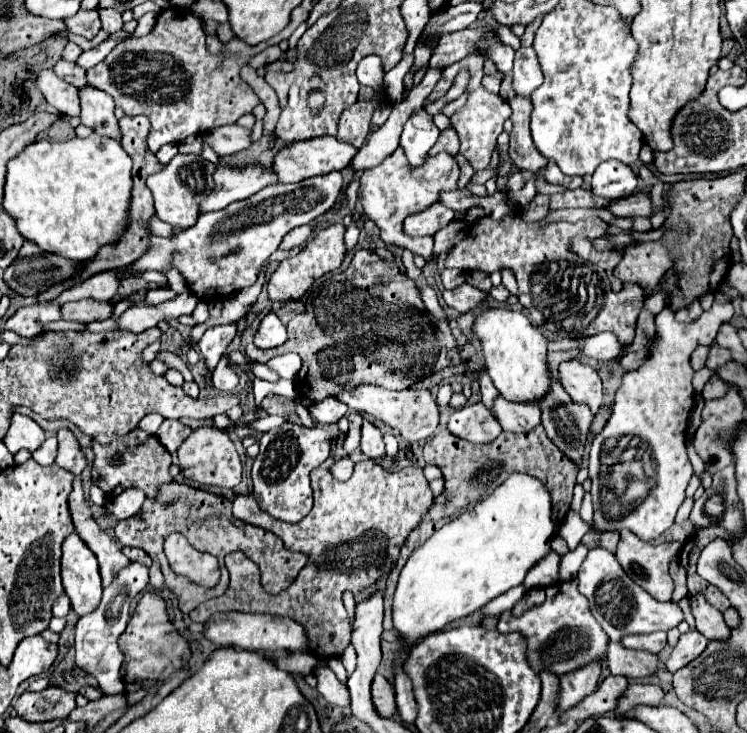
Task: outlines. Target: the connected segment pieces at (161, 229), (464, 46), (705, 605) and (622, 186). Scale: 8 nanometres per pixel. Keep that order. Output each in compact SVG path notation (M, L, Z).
M152 217L152 221L150 221L150 231L152 231L152 235L170 237L170 233L172 233L172 227L170 227L170 225L166 225L164 221L160 221L158 217Z
M472 29L442 35L428 65L442 69L442 67L448 67L448 65L464 59L470 53L478 53L478 49L474 49L474 47L480 39L486 39L486 37L496 39L496 35L492 31L482 33L482 31L472 31Z
M692 593L688 595L690 601L690 609L692 615L696 619L696 629L706 637L706 639L728 639L730 637L730 629L722 617L722 613L718 609L714 609L704 597L702 593Z
M604 161L592 175L592 193L606 199L628 197L632 195L636 185L636 173L620 161Z

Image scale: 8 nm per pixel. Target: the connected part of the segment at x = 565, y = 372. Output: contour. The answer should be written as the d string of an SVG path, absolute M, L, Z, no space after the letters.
M570 359L560 363L558 377L574 403L584 403L594 415L598 413L602 407L602 381L592 367Z

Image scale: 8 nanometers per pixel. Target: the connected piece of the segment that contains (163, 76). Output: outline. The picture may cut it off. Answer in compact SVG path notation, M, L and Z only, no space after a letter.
M168 7L156 17L156 25L150 35L142 39L128 39L122 41L110 55L98 63L96 67L88 69L88 83L96 89L102 89L108 93L116 107L122 107L126 115L146 115L152 123L152 135L148 137L148 149L156 153L166 143L182 143L190 135L204 135L210 133L210 129L232 125L242 115L250 113L258 103L258 95L252 91L252 87L240 79L240 69L250 63L250 57L264 51L266 47L260 47L258 51L254 47L248 47L242 41L232 39L222 47L220 53L210 53L204 43L204 29L202 19L194 17L190 9L178 9Z

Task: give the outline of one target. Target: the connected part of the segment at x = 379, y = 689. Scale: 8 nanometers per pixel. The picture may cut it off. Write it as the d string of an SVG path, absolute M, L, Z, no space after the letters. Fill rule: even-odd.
M376 673L372 681L372 701L380 717L392 717L396 713L396 701L394 701L394 689L392 685Z

